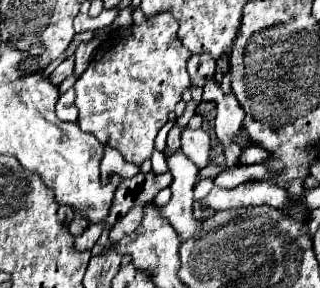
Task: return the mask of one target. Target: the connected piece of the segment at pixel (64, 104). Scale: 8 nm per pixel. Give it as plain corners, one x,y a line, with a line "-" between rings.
72,89
66,91
66,93
58,99
58,103
56,103
56,115
58,115
60,121
77,122
78,109
76,105
74,105
74,91
72,91

